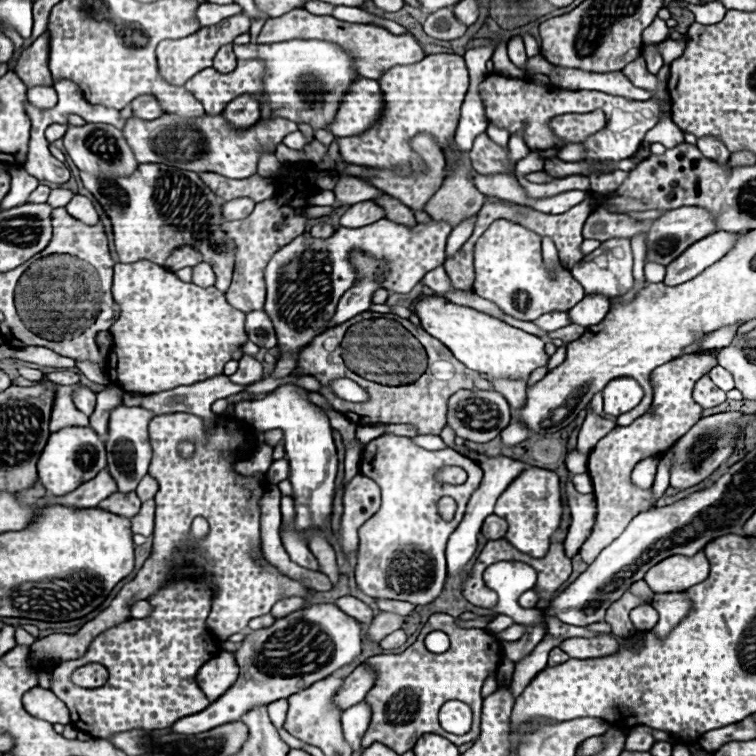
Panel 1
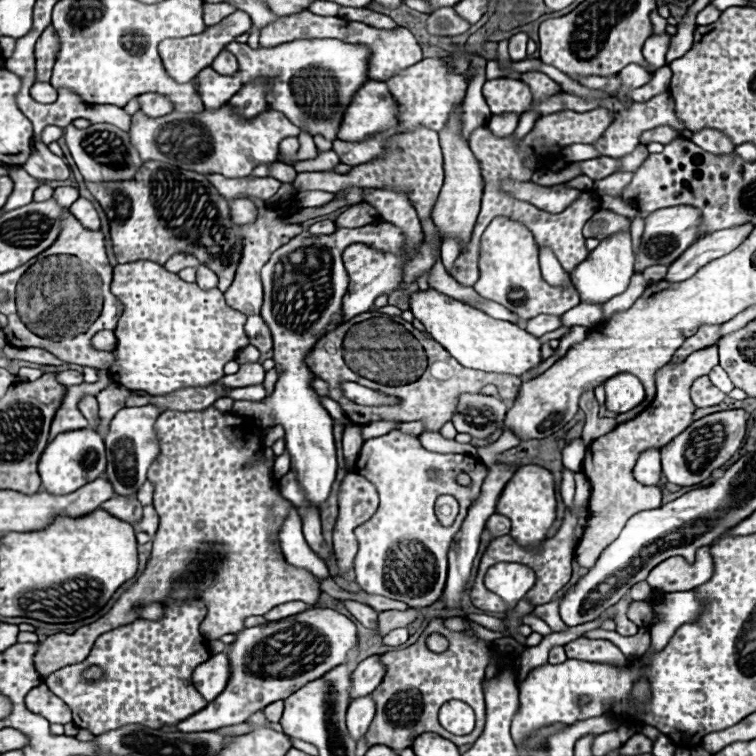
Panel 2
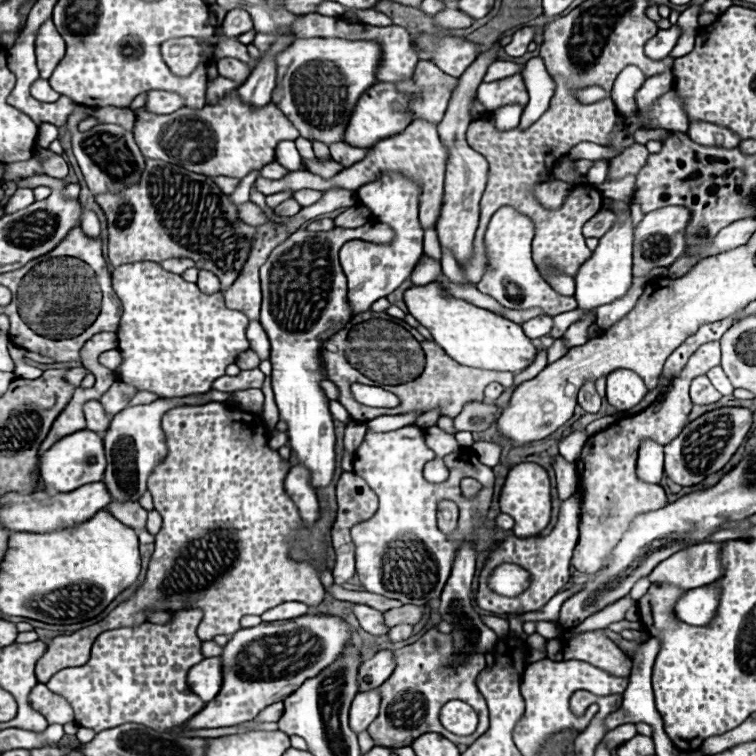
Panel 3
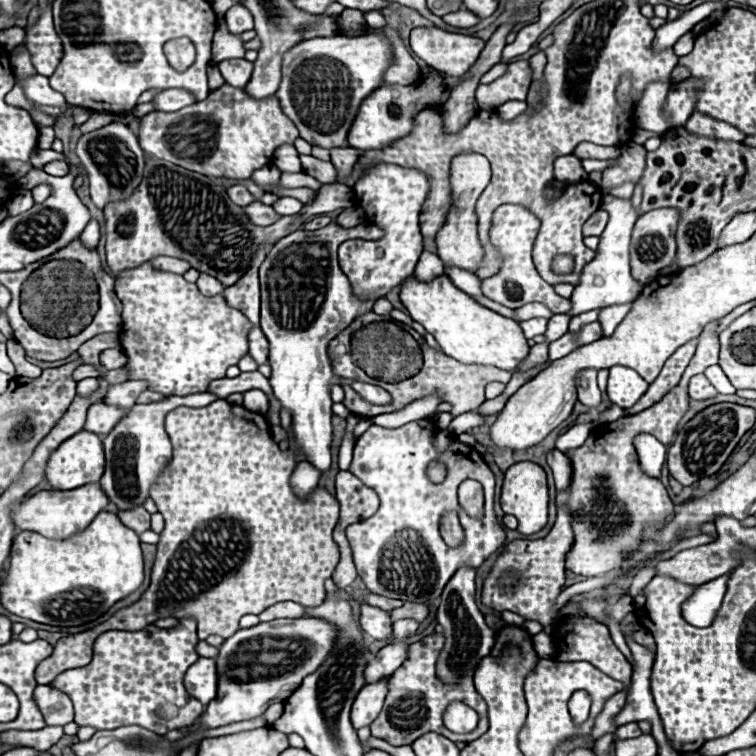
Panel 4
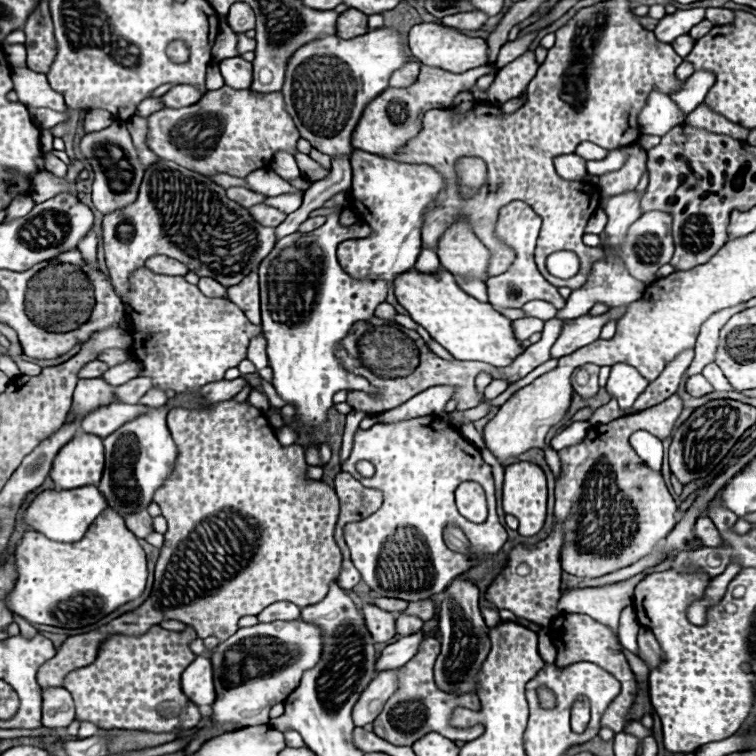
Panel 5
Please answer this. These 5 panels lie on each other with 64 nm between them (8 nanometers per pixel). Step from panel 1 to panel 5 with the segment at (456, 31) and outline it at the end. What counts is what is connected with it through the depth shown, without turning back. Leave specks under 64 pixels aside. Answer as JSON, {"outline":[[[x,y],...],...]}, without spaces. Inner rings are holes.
{"outline":[[[464,12],[462,16],[446,16],[442,20],[442,24],[450,26],[450,28],[458,28],[458,30],[476,32],[486,24],[486,20],[488,20],[488,16],[484,12]]]}

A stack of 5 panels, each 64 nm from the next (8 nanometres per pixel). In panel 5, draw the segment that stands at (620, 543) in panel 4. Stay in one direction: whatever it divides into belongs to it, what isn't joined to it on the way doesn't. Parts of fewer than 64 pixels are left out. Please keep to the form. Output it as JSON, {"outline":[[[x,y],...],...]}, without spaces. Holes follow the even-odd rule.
{"outline":[[[738,304],[738,306],[732,306],[732,308],[726,308],[722,312],[716,312],[714,316],[710,316],[704,324],[702,324],[702,330],[700,330],[700,336],[698,336],[698,342],[696,342],[696,356],[688,368],[688,376],[690,374],[700,374],[702,368],[710,362],[714,362],[714,352],[716,352],[716,344],[718,344],[718,332],[720,328],[726,324],[726,320],[730,316],[734,316],[736,312],[744,310],[746,304]],[[674,394],[642,412],[622,416],[608,424],[596,424],[580,444],[558,450],[562,470],[556,480],[556,522],[562,522],[564,532],[560,552],[564,572],[580,578],[600,578],[632,566],[652,554],[658,540],[666,538],[676,526],[678,508],[662,474],[640,470],[645,463],[632,450],[628,438],[636,430],[668,438],[680,412],[682,400]]]}

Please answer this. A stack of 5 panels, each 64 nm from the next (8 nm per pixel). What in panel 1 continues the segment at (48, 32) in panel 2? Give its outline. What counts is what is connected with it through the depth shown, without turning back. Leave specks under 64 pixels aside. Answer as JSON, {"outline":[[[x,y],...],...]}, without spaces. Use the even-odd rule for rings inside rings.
{"outline":[[[44,32],[18,60],[16,74],[22,78],[22,82],[28,88],[34,86],[50,86],[52,76],[48,68],[48,56],[50,56],[50,36]]]}

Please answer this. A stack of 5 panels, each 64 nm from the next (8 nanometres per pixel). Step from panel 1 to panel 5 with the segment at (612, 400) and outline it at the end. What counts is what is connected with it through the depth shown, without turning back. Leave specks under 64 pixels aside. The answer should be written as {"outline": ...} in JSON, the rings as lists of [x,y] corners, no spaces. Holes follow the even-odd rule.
{"outline":[[[614,364],[606,390],[618,400],[620,410],[628,414],[634,400],[646,390],[646,386],[648,386],[648,380],[634,366]]]}

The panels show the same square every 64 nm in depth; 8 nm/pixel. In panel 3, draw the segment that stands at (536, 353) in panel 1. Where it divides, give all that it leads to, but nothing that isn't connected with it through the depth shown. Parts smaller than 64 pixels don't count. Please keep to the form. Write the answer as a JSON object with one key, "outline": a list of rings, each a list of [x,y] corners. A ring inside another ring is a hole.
{"outline":[[[438,282],[408,288],[404,292],[404,302],[408,306],[408,312],[432,332],[434,342],[462,366],[488,368],[498,372],[522,372],[534,362],[536,346],[522,332],[520,324],[506,320],[490,310],[478,308],[466,300],[454,298]]]}

